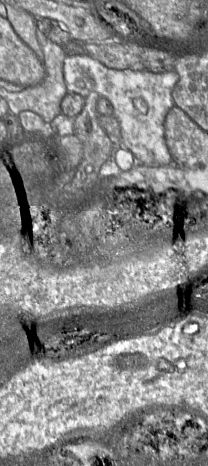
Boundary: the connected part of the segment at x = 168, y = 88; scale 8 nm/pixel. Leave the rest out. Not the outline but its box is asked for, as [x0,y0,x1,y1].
[63,54,178,166]

